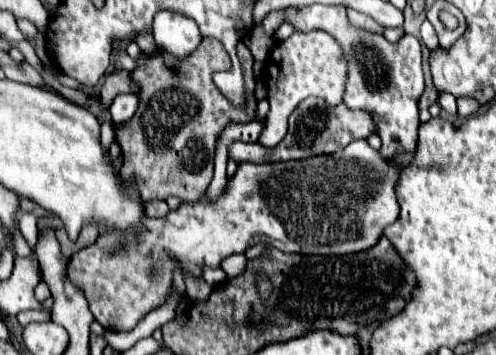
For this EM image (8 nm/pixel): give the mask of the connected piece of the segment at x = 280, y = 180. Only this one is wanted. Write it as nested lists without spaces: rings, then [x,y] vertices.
[[[352,141],[346,149],[340,149],[332,155],[320,155],[320,157],[310,157],[310,159],[302,159],[302,161],[284,161],[284,163],[240,163],[236,173],[232,177],[228,177],[226,181],[226,187],[224,191],[220,193],[220,197],[216,201],[210,201],[206,195],[202,195],[198,201],[190,203],[182,203],[176,211],[168,211],[168,215],[160,217],[160,219],[146,219],[146,233],[142,233],[140,237],[132,237],[132,235],[126,235],[120,237],[118,233],[106,233],[106,235],[100,235],[96,243],[92,243],[90,247],[86,249],[80,249],[78,253],[74,253],[70,257],[70,263],[68,263],[68,279],[84,293],[84,297],[88,299],[90,303],[90,311],[94,315],[94,319],[98,319],[98,323],[106,329],[106,331],[132,331],[136,327],[136,323],[150,311],[162,307],[168,297],[170,297],[170,291],[172,291],[172,279],[160,279],[160,275],[156,275],[156,269],[172,269],[172,275],[176,271],[180,271],[182,275],[194,275],[196,279],[202,279],[202,271],[204,267],[210,267],[210,269],[220,269],[222,261],[234,253],[244,253],[248,247],[252,247],[254,243],[258,243],[260,239],[262,241],[270,241],[274,247],[278,247],[280,251],[288,251],[288,253],[304,253],[304,255],[310,255],[310,253],[318,253],[318,255],[348,255],[348,253],[356,253],[356,251],[364,251],[364,249],[370,249],[378,237],[382,235],[384,227],[390,225],[392,221],[396,221],[398,213],[400,213],[400,207],[398,207],[398,201],[396,201],[396,195],[394,195],[394,185],[398,181],[398,165],[392,165],[388,161],[384,161],[378,151],[374,151],[366,141]]]

